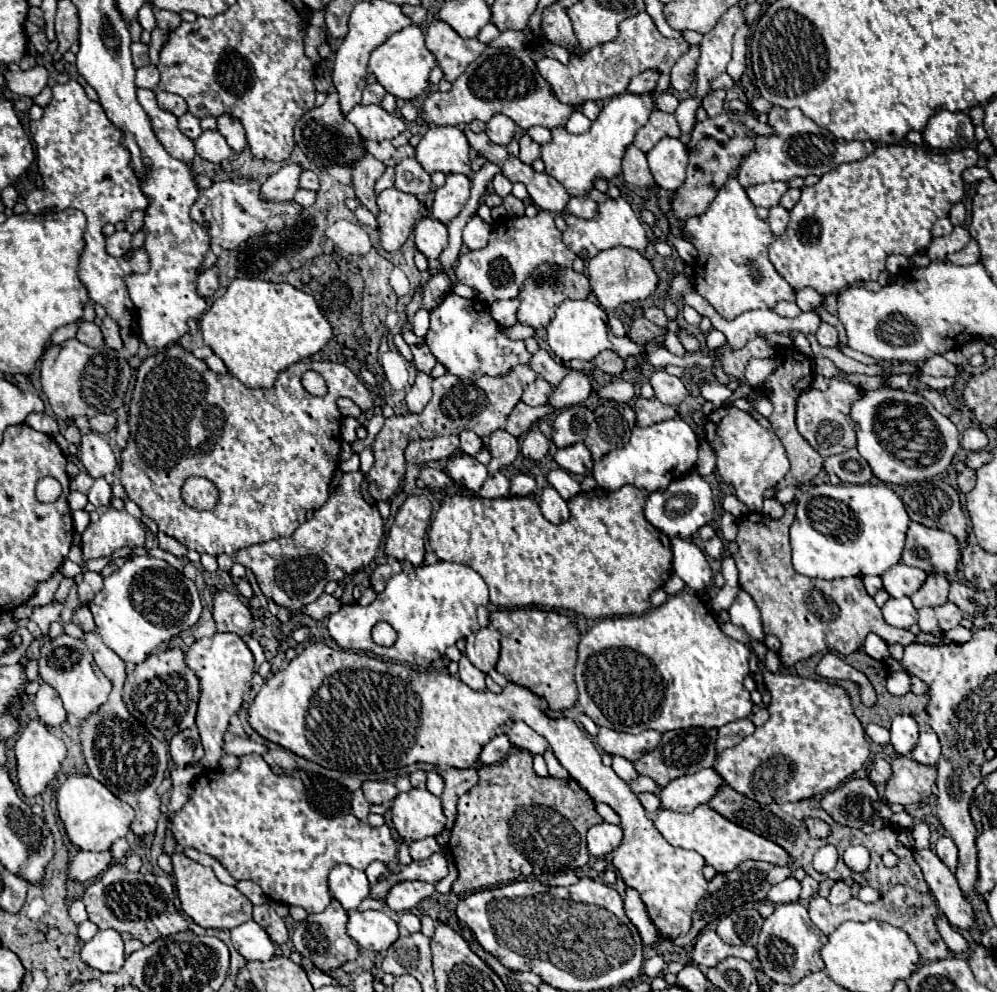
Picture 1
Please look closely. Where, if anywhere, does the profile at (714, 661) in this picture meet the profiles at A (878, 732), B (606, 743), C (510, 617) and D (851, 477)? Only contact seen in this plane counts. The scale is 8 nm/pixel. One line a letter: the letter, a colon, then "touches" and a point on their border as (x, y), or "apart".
A: apart
B: touches (629, 732)
C: touches (574, 670)
D: apart

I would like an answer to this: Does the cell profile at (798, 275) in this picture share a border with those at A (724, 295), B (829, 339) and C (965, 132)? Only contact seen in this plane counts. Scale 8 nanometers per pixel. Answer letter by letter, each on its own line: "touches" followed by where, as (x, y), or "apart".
A: touches (775, 267)
B: apart
C: touches (946, 150)

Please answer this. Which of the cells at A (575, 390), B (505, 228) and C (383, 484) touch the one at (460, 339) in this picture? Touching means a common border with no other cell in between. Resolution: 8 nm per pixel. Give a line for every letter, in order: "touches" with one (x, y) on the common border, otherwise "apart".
A: apart
B: touches (482, 300)
C: touches (487, 375)

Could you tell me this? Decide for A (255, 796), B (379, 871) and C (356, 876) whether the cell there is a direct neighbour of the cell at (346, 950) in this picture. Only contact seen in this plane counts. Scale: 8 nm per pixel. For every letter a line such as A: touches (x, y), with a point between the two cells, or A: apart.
A: touches (323, 910)
B: apart
C: touches (340, 904)

